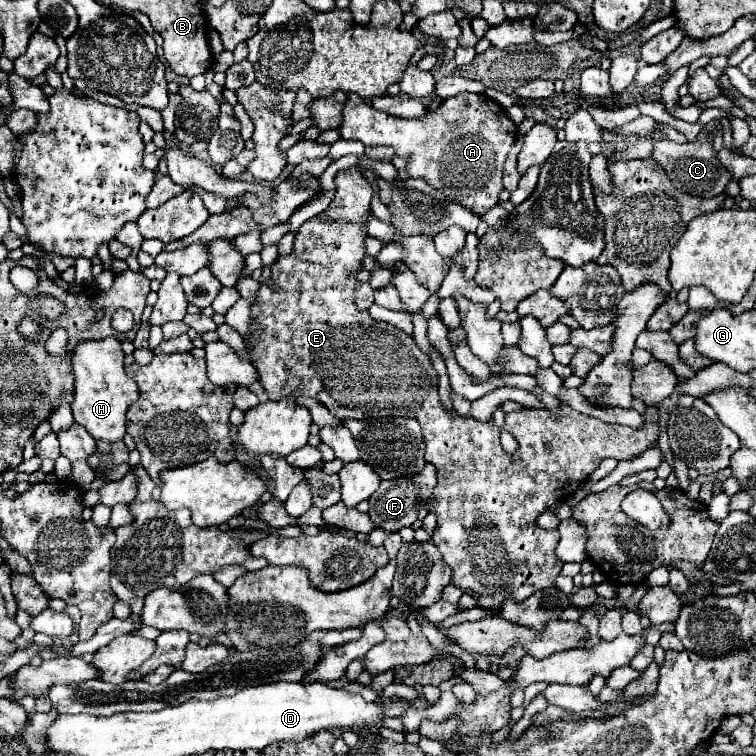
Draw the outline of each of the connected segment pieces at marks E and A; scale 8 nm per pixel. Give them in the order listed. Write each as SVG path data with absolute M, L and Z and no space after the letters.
M351 167L347 171L339 171L335 175L335 199L331 201L331 205L325 209L325 217L329 217L329 221L319 221L319 219L311 219L307 223L301 225L297 237L295 237L295 247L291 251L291 255L287 257L279 257L273 265L271 265L271 281L273 285L263 285L257 293L257 305L261 307L261 313L253 319L253 323L249 325L249 335L245 337L245 347L249 349L251 353L251 363L255 365L257 373L259 373L259 381L263 385L263 389L267 391L269 399L271 401L277 401L277 399L285 399L285 397L299 397L299 395L305 395L305 397L313 397L317 399L319 403L323 403L335 417L339 419L371 419L371 417L385 417L385 415L403 415L403 417L415 417L423 429L423 439L425 439L425 459L427 463L433 463L435 469L437 469L437 485L435 485L435 499L437 503L433 505L433 513L437 515L437 527L433 531L433 543L437 545L437 549L441 551L445 563L453 569L453 585L457 585L459 589L463 589L465 593L477 597L477 607L489 611L491 615L499 615L503 603L507 599L515 599L515 601L525 601L529 595L533 595L535 591L543 589L543 587L551 587L555 577L561 573L561 567L563 567L563 561L555 555L555 547L559 543L559 531L545 531L541 529L535 521L537 517L551 509L555 503L567 499L569 495L573 495L583 483L585 479L589 477L589 473L593 473L599 463L605 459L605 457L613 457L617 461L623 461L623 459L633 459L637 455L641 455L643 451L647 451L649 447L657 445L657 439L659 439L659 425L657 425L657 407L647 407L647 411L643 413L643 425L639 429L633 429L633 427L625 427L625 425L609 425L609 423L603 423L595 417L589 417L589 415L583 415L583 413L577 413L575 409L567 407L567 405L561 405L561 417L559 419L553 419L547 409L525 409L525 411L513 411L513 413L507 413L505 417L505 425L503 429L509 431L517 441L519 441L519 449L515 455L507 455L503 453L501 445L499 445L499 433L501 429L495 427L493 423L479 423L477 419L475 421L467 421L463 419L459 413L451 413L447 411L443 405L441 405L441 399L439 399L439 393L437 393L437 375L435 375L435 369L429 361L429 357L415 345L413 337L399 331L397 327L385 323L385 321L375 321L369 311L363 311L363 309L357 309L355 305L355 285L357 285L357 271L361 271L361 259L365 257L365 249L363 249L363 241L365 241L365 233L363 233L363 223L367 221L369 217L369 205L371 205L371 195L373 195L373 189L369 185L369 181L363 177L363 173L357 169L357 167Z
M353 93L349 95L347 105L343 109L343 123L339 131L343 139L361 141L367 147L375 147L375 145L393 147L399 157L407 159L407 173L411 177L427 179L437 191L443 191L451 201L471 209L475 215L483 215L499 203L497 195L503 189L501 185L503 161L517 139L517 127L509 119L507 111L493 99L485 95L475 95L475 93L459 93L451 99L441 101L441 105L435 111L429 111L423 119L405 119L405 117L393 117L393 115L381 113Z

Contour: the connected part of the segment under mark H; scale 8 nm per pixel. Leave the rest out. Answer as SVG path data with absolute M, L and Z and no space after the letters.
M107 337L101 341L83 341L75 347L71 355L75 373L75 401L71 403L73 417L95 439L109 443L123 439L127 425L127 409L139 399L137 383L127 377L123 359L125 353L121 351L121 341L115 337Z

